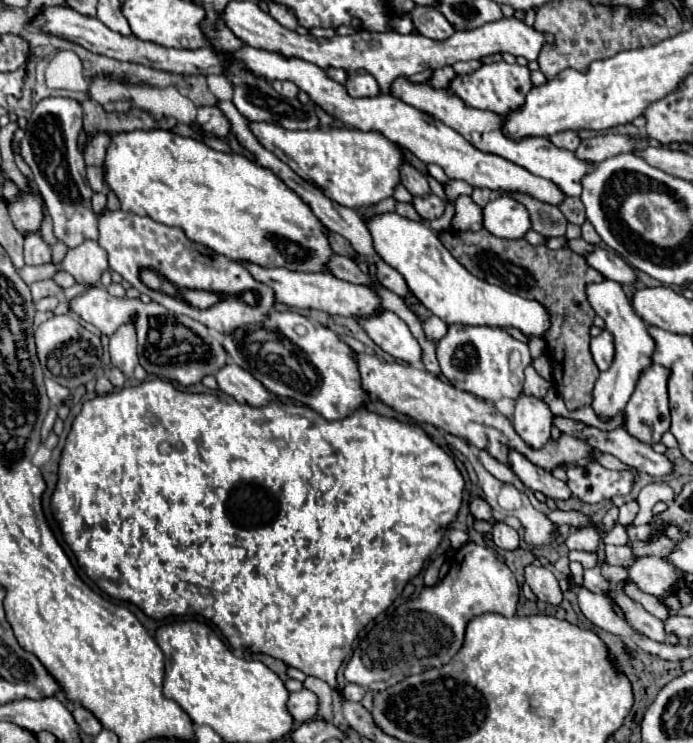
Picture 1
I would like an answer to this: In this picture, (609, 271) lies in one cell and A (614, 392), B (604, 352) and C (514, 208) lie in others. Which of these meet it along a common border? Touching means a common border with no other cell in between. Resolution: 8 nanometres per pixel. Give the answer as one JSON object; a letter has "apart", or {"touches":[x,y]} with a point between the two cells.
{"A":{"touches":[613,280]},"B":"apart","C":"apart"}

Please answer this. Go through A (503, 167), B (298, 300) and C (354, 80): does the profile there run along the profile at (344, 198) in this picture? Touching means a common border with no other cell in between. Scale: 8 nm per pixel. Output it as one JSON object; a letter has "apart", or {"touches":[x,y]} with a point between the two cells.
{"A":{"touches":[374,131]},"B":"apart","C":"apart"}

